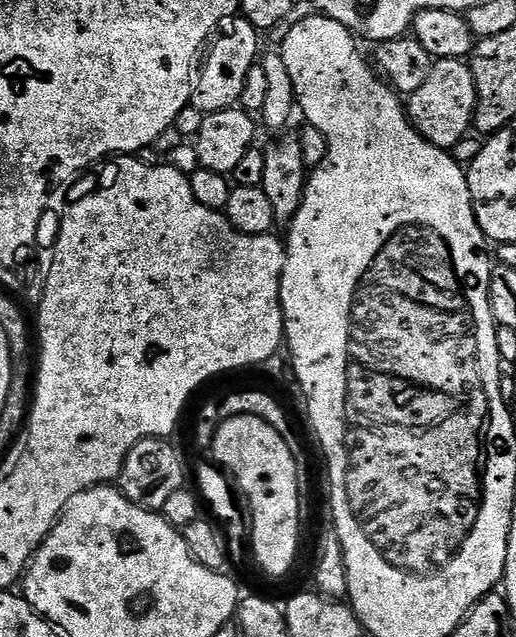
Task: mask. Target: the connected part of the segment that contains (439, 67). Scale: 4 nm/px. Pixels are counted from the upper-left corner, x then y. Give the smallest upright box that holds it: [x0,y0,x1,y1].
[406,60,476,150]

